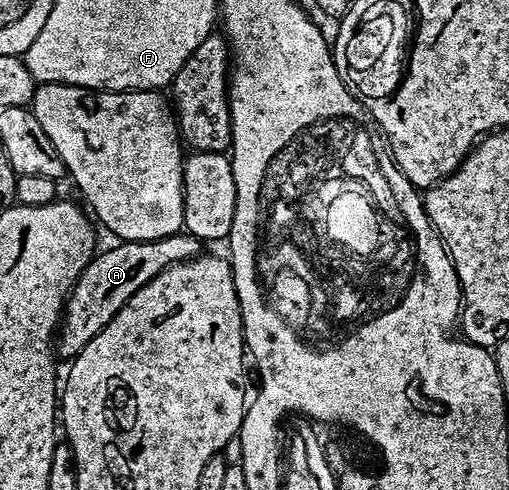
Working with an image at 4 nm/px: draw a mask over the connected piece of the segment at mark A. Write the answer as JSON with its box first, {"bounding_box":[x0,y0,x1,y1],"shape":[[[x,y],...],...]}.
{"bounding_box":[57,233,201,356],"shape":[[[186,233],[167,236],[157,241],[119,241],[114,245],[116,247],[111,247],[108,251],[100,250],[96,254],[67,296],[57,332],[57,351],[60,356],[78,355],[89,341],[93,341],[93,337],[97,337],[97,333],[101,333],[101,329],[105,329],[105,325],[109,325],[109,321],[127,304],[129,297],[137,293],[137,289],[153,281],[153,277],[157,277],[165,268],[194,259],[201,251],[200,240]]]}

